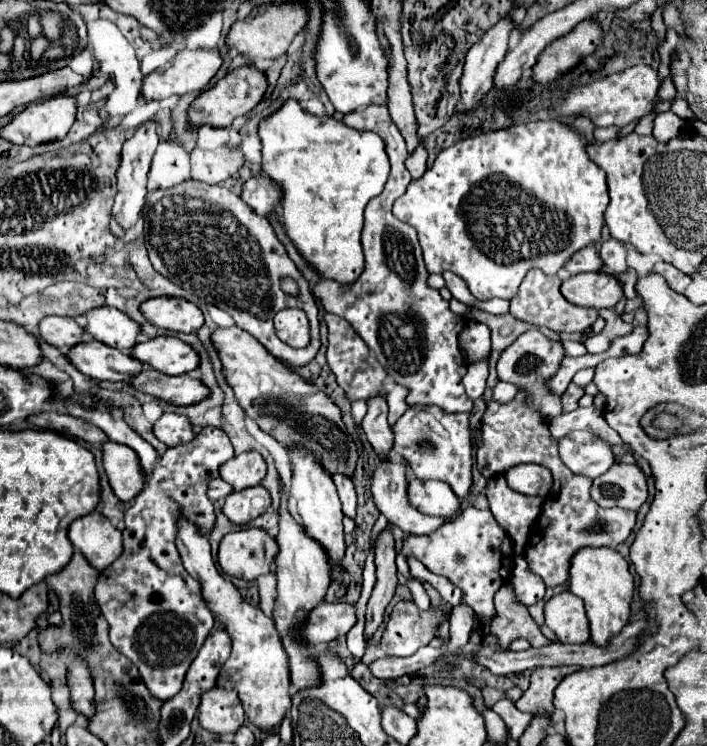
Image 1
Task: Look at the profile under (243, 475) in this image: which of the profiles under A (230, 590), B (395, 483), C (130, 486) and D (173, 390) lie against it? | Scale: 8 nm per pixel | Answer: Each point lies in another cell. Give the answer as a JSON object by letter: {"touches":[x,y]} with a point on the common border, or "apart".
{"A":"apart","B":"apart","C":"apart","D":"apart"}

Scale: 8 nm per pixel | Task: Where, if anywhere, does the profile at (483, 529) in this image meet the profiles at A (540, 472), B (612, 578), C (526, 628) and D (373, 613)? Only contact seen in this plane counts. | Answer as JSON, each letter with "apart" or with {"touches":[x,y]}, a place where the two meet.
{"A":"apart","B":"apart","C":{"touches":[493,598]},"D":{"touches":[396,563]}}

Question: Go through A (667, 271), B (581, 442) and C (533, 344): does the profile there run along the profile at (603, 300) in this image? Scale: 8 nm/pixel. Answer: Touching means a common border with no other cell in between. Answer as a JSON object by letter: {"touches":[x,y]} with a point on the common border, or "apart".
{"A":"apart","B":"apart","C":"apart"}

